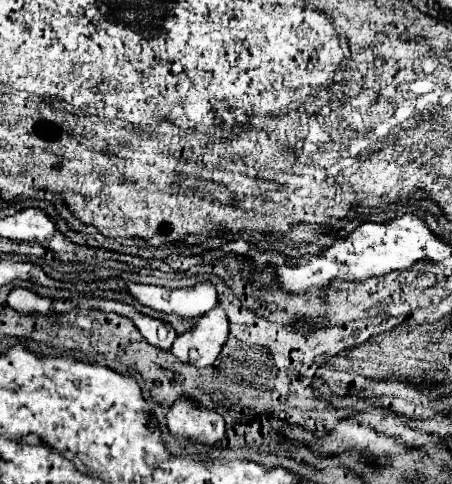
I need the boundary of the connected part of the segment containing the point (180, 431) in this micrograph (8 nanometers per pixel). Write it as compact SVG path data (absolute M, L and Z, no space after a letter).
M192 396L178 398L166 414L168 428L174 436L216 444L224 436L226 422L216 410L202 408Z

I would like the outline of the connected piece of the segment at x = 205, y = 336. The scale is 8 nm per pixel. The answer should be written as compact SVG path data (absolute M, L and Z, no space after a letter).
M216 304L212 312L198 318L198 322L176 338L172 346L172 354L178 360L190 362L198 368L214 364L218 358L222 346L226 344L230 334L230 322L222 308L222 304Z

